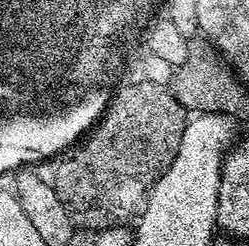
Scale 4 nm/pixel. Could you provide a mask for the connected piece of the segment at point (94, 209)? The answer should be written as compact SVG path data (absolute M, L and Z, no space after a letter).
M155 88L124 90L112 104L108 118L97 120L95 126L83 136L82 141L40 163L35 170L38 177L42 177L42 181L46 181L50 189L54 189L56 196L81 224L84 222L86 226L92 227L91 229L123 227L143 215L152 186L171 165L178 153L178 145L182 145L182 133L189 118L189 112L182 113L172 100L160 97Z

